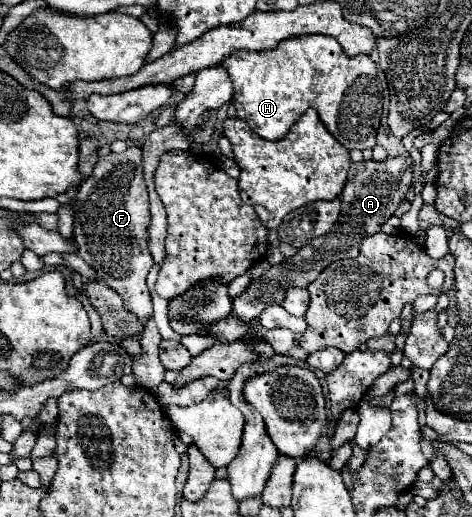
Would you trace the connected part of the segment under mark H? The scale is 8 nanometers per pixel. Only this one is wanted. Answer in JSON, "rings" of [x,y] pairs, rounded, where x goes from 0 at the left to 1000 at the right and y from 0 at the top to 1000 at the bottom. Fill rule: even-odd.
{"rings":[[[646,68],[646,75],[608,75],[587,91],[587,99],[502,99],[468,122],[498,164],[494,199],[506,230],[515,230],[549,265],[566,273],[600,269],[617,242],[646,219],[646,211],[663,207],[676,219],[676,230],[693,246],[693,253],[735,288],[790,288],[799,280],[799,250],[807,234],[807,157],[799,149],[799,130],[782,106],[735,110],[722,99],[722,87],[706,72],[689,68]]]}

